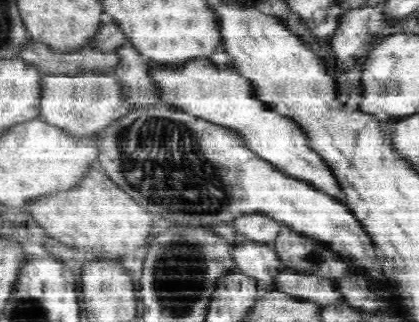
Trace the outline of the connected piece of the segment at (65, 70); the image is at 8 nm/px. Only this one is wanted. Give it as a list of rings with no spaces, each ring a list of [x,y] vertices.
[[[31,43],[20,57],[38,65],[42,72],[53,75],[74,75],[81,72],[109,73],[121,62],[117,50],[101,51],[95,48],[63,54],[53,52],[41,43]]]

